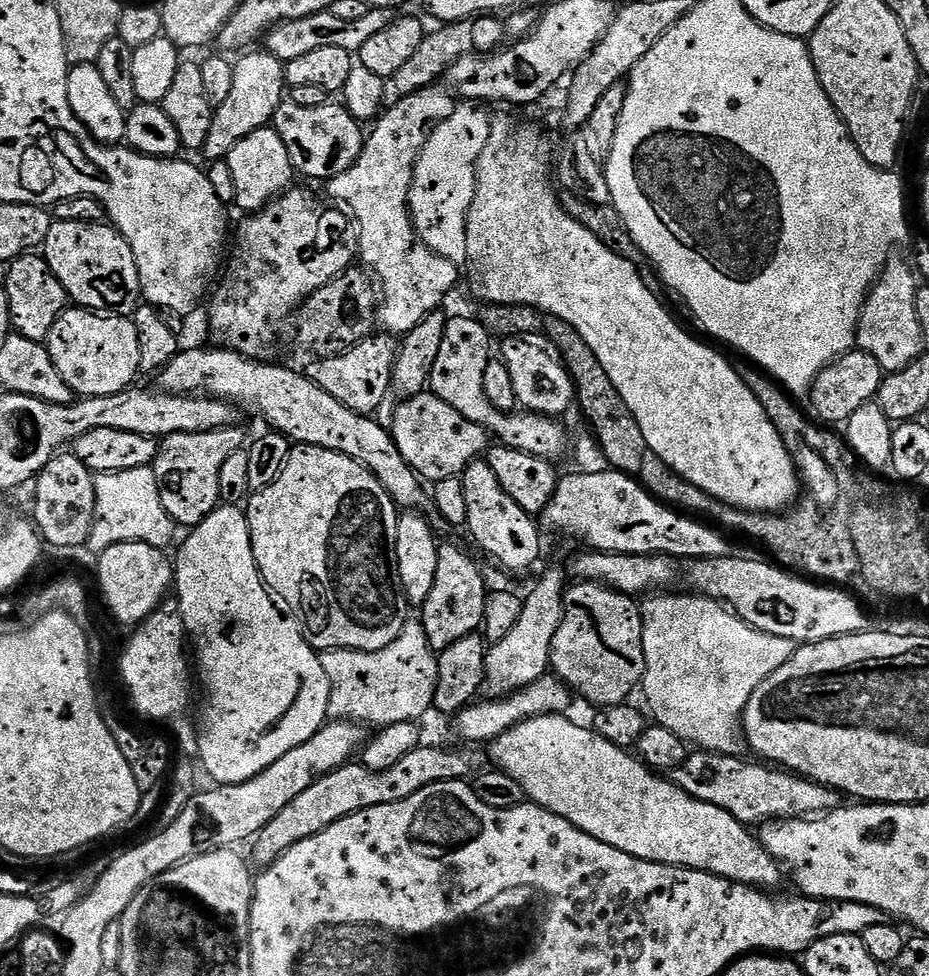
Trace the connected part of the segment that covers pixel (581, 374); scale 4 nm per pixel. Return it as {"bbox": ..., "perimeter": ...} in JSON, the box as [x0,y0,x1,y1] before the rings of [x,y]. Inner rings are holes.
{"bbox":[543,316,649,478],"perimeter":[[[544,316],[543,335],[548,336],[547,343],[554,349],[560,363],[570,374],[572,384],[576,388],[575,403],[578,408],[580,404],[580,412],[584,415],[585,422],[592,427],[594,434],[592,436],[600,445],[602,454],[608,459],[609,469],[625,472],[627,476],[633,478],[639,477],[642,461],[649,452],[646,437],[638,426],[638,418],[634,418],[634,414],[630,414],[630,406],[622,402],[618,386],[610,382],[610,374],[606,374],[606,369],[602,366],[602,362],[598,362],[594,350],[590,350],[582,334],[578,334],[578,330],[570,326],[570,322],[562,322],[562,318]]]}

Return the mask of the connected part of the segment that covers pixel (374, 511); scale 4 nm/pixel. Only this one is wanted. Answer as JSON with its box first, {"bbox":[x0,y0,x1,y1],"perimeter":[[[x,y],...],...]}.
{"bbox":[246,444,410,652],"perimeter":[[[296,444],[275,482],[248,497],[246,515],[254,562],[264,585],[299,621],[313,648],[374,652],[399,637],[410,616],[410,605],[398,579],[396,535],[400,518],[396,503],[370,470],[341,452]]]}

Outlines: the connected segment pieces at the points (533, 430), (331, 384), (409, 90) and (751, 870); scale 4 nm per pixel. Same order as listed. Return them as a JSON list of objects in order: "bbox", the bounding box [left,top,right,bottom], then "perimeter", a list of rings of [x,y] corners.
[{"bbox":[430,317,569,462],"perimeter":[[[460,317],[448,320],[446,330],[442,334],[442,346],[438,350],[438,358],[434,361],[434,370],[430,381],[430,390],[446,406],[454,406],[462,418],[470,418],[478,426],[482,426],[493,437],[496,436],[505,448],[517,448],[526,454],[534,454],[543,460],[556,462],[556,459],[569,451],[568,432],[560,425],[559,419],[550,416],[525,414],[523,411],[503,412],[495,408],[490,398],[486,398],[486,390],[482,390],[482,374],[484,365],[490,359],[488,353],[490,337],[486,329],[480,325],[479,319]]]},{"bbox":[306,334,398,416],"perimeter":[[[373,334],[359,340],[354,347],[346,349],[342,354],[313,359],[313,364],[306,368],[306,375],[318,386],[322,386],[326,394],[338,398],[342,406],[363,416],[372,416],[383,406],[388,392],[393,391],[392,375],[397,351],[398,340],[395,335]]]},{"bbox":[384,14,505,108],"perimeter":[[[481,14],[470,20],[459,20],[456,24],[445,24],[437,27],[437,32],[429,31],[424,37],[422,46],[394,74],[387,76],[384,82],[384,108],[398,106],[402,98],[420,92],[435,85],[447,72],[448,67],[458,58],[475,56],[497,51],[505,43],[504,24],[496,14]]]},{"bbox":[486,714,782,890],"perimeter":[[[564,714],[530,718],[510,730],[506,730],[506,734],[502,734],[498,739],[491,741],[491,743],[487,745],[486,751],[488,751],[488,756],[496,763],[493,765],[495,765],[499,771],[510,774],[510,778],[514,778],[514,782],[518,782],[518,786],[522,786],[525,797],[527,797],[531,803],[536,804],[540,808],[550,810],[562,818],[566,818],[566,822],[578,826],[578,830],[582,830],[586,834],[590,834],[594,838],[598,838],[602,842],[606,842],[610,846],[614,846],[618,850],[622,850],[626,854],[630,854],[639,860],[649,860],[655,864],[673,864],[679,868],[702,870],[703,872],[709,872],[710,874],[721,876],[727,880],[733,880],[739,884],[751,884],[753,888],[759,888],[761,890],[779,889],[776,887],[780,884],[780,876],[782,877],[781,865],[777,864],[775,858],[760,845],[759,839],[757,839],[753,833],[752,836],[748,833],[751,832],[749,825],[744,824],[738,818],[734,818],[734,814],[726,814],[726,810],[718,810],[718,806],[710,806],[710,802],[702,802],[698,798],[686,794],[686,790],[682,790],[678,785],[672,783],[671,779],[657,774],[653,769],[649,768],[643,760],[633,755],[631,751],[614,746],[614,742],[606,742],[606,738],[599,736],[591,727],[585,726],[585,728],[583,728],[582,725],[575,724],[572,720],[567,720],[568,718],[569,717]]]}]

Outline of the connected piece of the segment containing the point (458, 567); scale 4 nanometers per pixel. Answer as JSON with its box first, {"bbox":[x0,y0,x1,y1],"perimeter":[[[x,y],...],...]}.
{"bbox":[418,544,489,650],"perimeter":[[[440,544],[438,570],[434,573],[434,587],[430,598],[419,609],[418,619],[424,624],[426,636],[433,649],[443,650],[454,646],[462,638],[481,631],[489,589],[484,588],[484,576],[476,560],[464,548],[456,544]]]}

